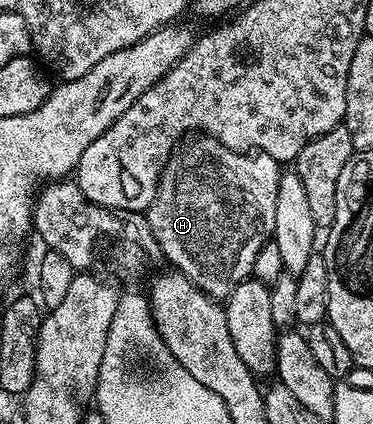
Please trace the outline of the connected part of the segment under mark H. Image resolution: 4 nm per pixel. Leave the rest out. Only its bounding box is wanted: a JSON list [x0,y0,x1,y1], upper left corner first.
[147,133,282,301]

